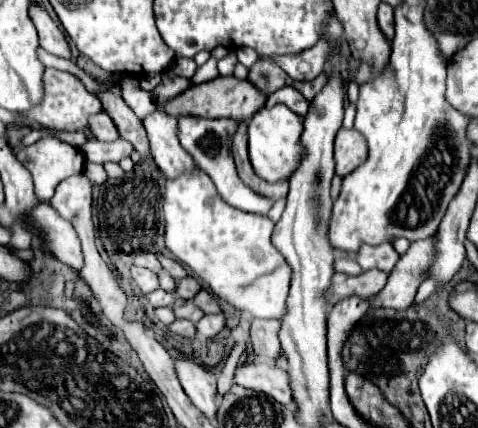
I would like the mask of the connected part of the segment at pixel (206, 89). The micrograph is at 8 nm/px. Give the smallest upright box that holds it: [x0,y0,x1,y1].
[166,75,266,119]

